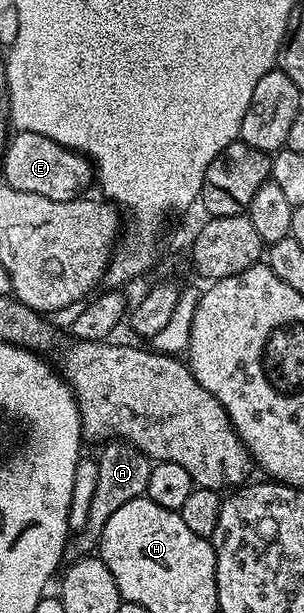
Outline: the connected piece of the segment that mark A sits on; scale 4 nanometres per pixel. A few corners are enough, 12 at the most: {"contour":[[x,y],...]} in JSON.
{"contour":[[125,442],[97,457],[88,522],[78,554],[97,549],[104,522],[146,495],[150,457]]}

